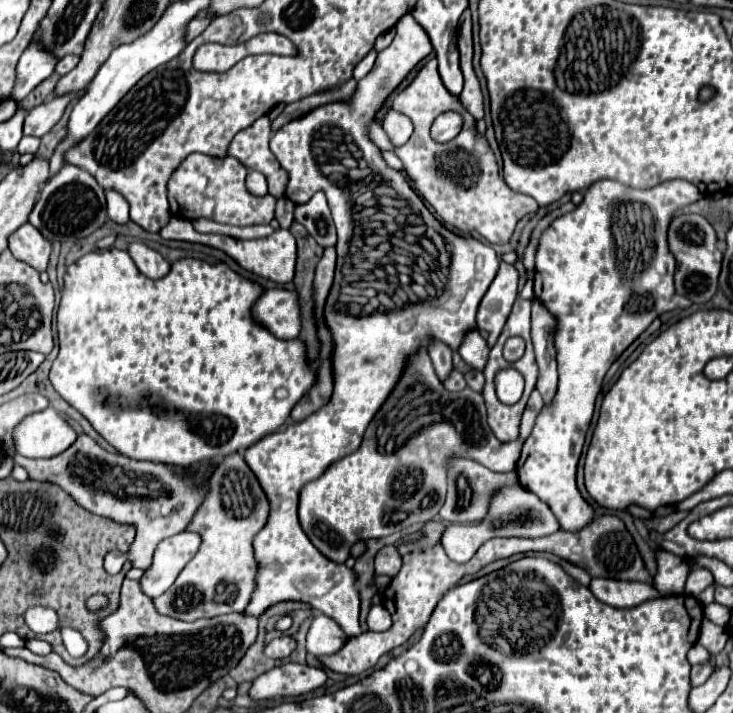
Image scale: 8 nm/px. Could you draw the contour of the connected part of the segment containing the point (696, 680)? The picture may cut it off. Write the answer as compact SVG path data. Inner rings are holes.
M711 657L711 663L707 663L707 665L691 667L691 687L703 685L707 681L707 677L713 673L713 669L715 669L715 657Z

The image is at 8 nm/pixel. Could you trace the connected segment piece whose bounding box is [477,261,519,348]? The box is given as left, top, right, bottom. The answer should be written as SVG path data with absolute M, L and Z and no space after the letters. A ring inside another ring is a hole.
M501 261L497 277L493 279L489 291L485 293L479 313L477 313L477 325L479 329L485 329L489 336L487 344L493 347L517 297L517 285L519 285L519 273L513 265Z

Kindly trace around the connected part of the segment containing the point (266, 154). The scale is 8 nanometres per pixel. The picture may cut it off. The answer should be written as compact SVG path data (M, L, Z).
M263 115L249 129L243 129L235 135L229 145L229 155L237 157L247 169L259 171L269 181L269 193L273 197L285 197L287 171L275 161L275 155L269 149L271 139L271 119Z

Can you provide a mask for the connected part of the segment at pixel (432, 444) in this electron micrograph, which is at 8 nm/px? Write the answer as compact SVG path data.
M535 301L531 311L531 341L539 365L539 379L527 403L527 415L523 415L521 421L521 441L513 443L501 443L493 437L481 393L475 393L469 387L457 393L443 389L427 351L421 351L419 357L411 359L395 391L367 427L361 447L341 461L335 461L323 477L307 483L299 511L303 531L311 543L327 559L343 563L349 557L349 547L359 539L387 537L401 533L415 523L431 521L445 503L447 461L453 455L479 461L491 471L515 469L523 439L535 425L543 401L545 405L551 405L557 393L553 333L555 321L551 313Z

